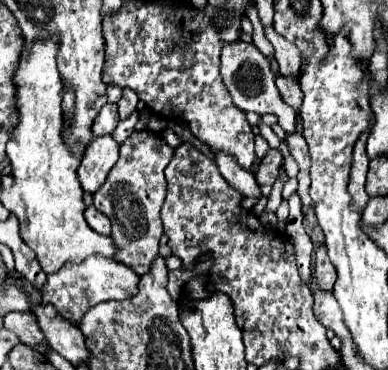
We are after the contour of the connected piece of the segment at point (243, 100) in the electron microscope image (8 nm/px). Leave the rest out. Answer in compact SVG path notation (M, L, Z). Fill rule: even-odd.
M242 40L222 44L222 78L234 104L240 110L261 116L267 113L274 114L278 118L278 124L285 130L286 136L296 131L296 112L280 98L278 88L274 84L274 74L270 72L270 64L254 44L246 44Z

